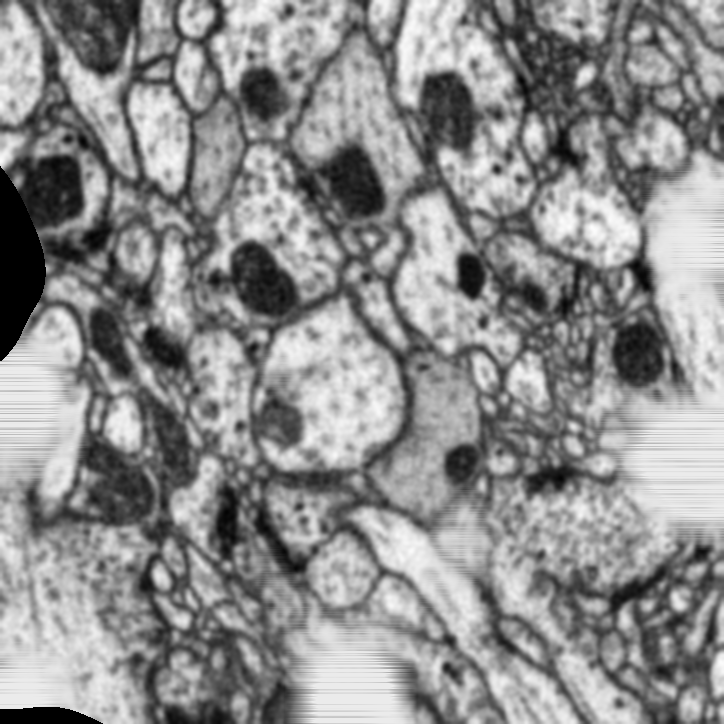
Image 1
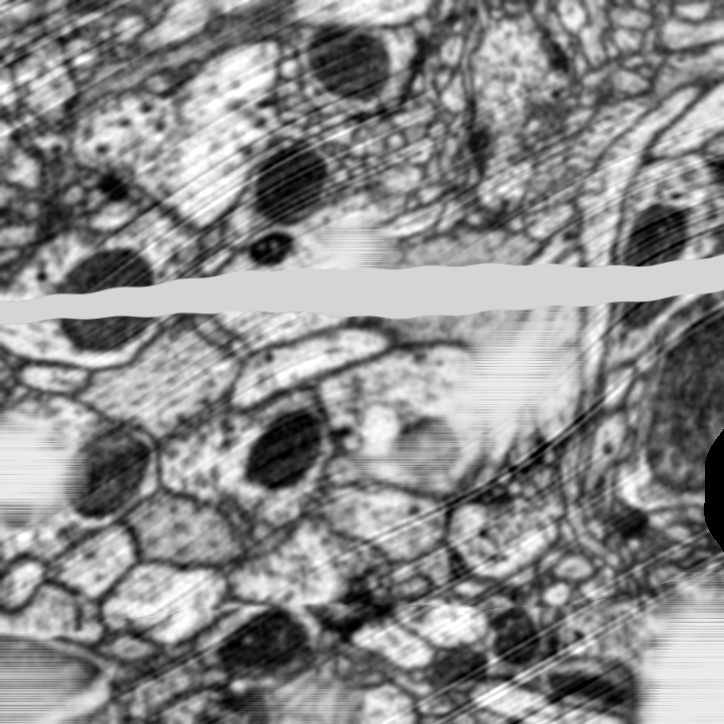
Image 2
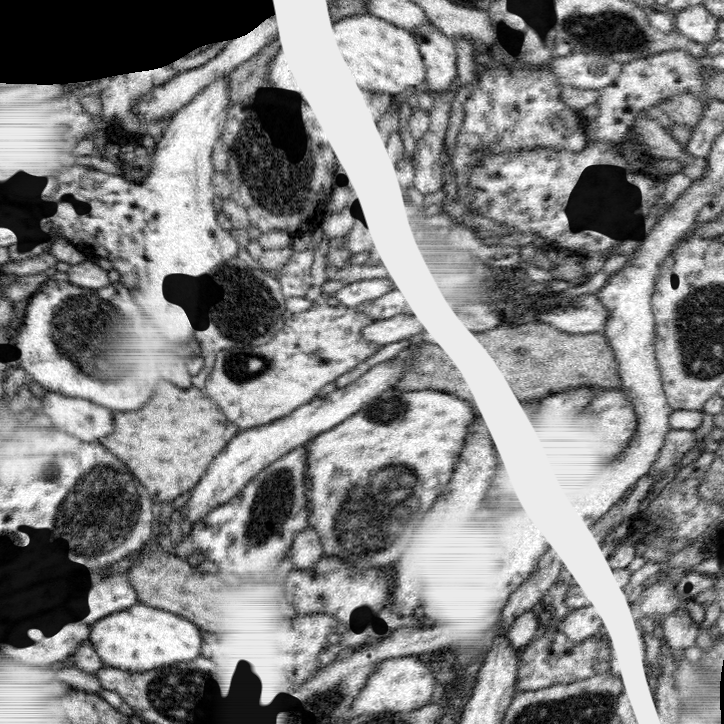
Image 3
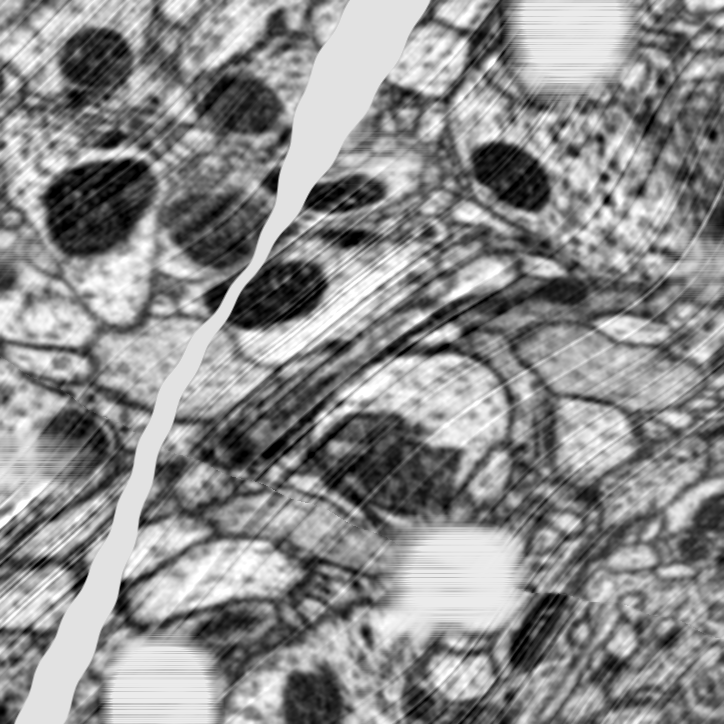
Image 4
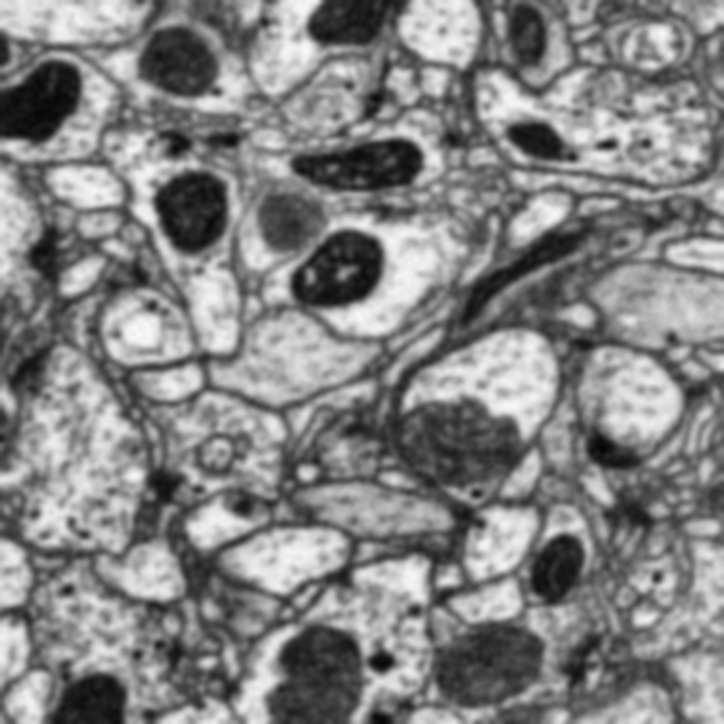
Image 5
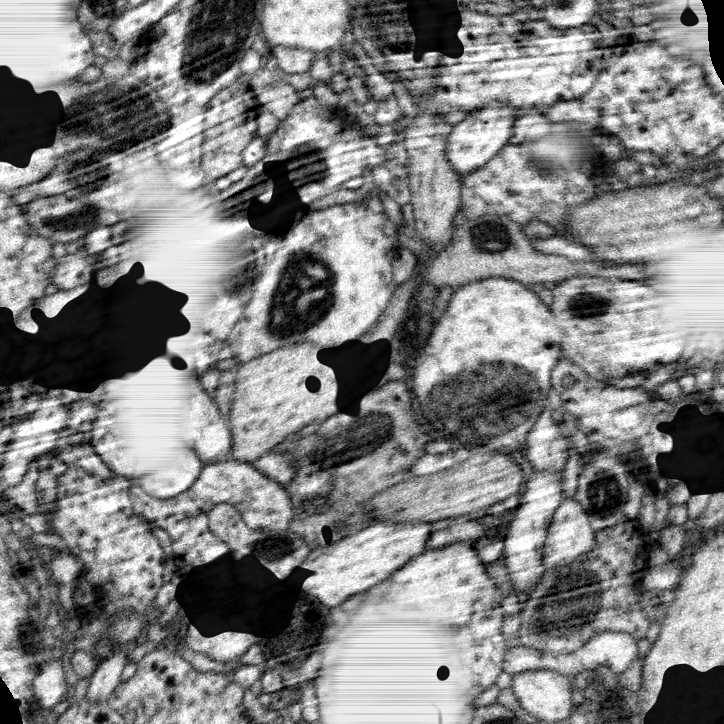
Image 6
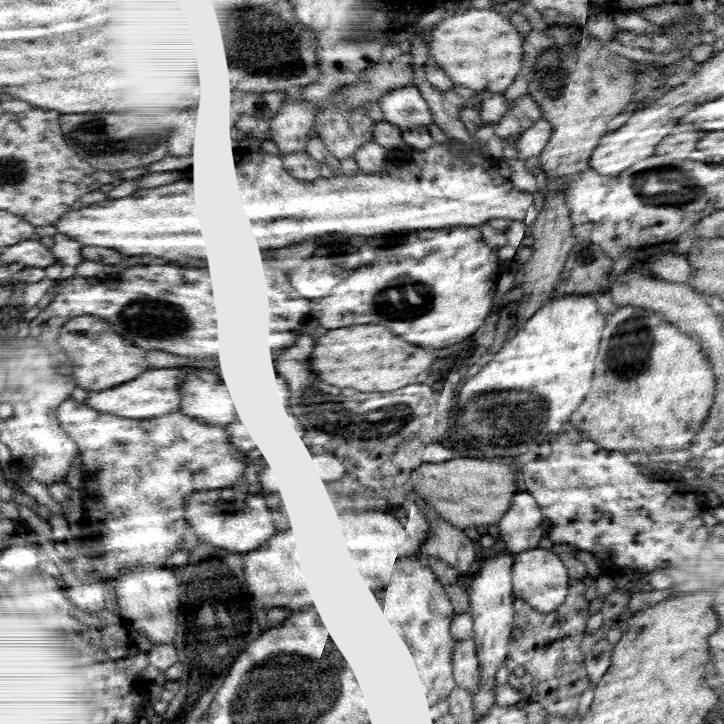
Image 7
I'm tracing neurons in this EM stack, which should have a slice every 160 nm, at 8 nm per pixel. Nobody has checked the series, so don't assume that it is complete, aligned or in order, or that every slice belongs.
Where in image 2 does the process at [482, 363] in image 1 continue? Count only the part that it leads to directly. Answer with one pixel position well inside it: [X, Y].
[406, 226]

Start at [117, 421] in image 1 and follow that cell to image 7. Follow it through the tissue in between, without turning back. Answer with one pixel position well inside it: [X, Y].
[539, 576]

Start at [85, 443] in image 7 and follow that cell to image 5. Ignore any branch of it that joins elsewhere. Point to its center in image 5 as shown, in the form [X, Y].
[260, 434]

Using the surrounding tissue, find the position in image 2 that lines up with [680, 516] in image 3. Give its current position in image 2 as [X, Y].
[633, 510]

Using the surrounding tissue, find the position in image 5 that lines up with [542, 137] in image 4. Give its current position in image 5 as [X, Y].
[556, 96]

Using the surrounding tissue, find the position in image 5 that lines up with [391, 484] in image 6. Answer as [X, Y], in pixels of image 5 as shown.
[363, 480]

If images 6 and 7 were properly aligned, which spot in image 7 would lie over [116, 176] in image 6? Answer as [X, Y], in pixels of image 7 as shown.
[190, 114]

